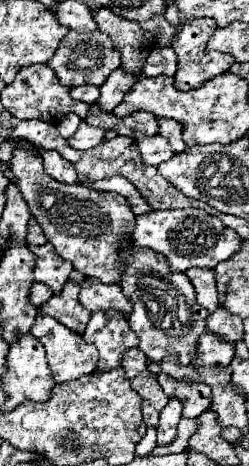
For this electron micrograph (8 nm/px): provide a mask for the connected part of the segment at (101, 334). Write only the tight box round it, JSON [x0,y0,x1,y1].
[83,310,139,370]

